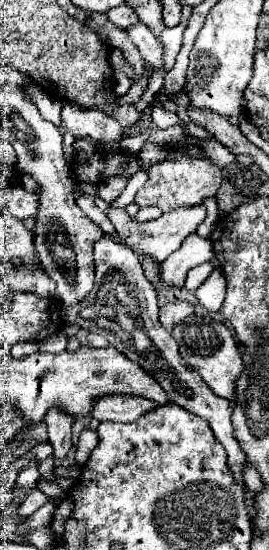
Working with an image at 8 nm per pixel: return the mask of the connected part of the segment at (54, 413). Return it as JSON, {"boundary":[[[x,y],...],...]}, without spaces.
{"boundary":[[[50,410],[50,414],[46,414],[46,426],[48,426],[48,438],[50,444],[54,448],[52,456],[54,456],[54,470],[58,470],[68,454],[68,450],[72,448],[72,418],[62,414],[60,410]]]}

